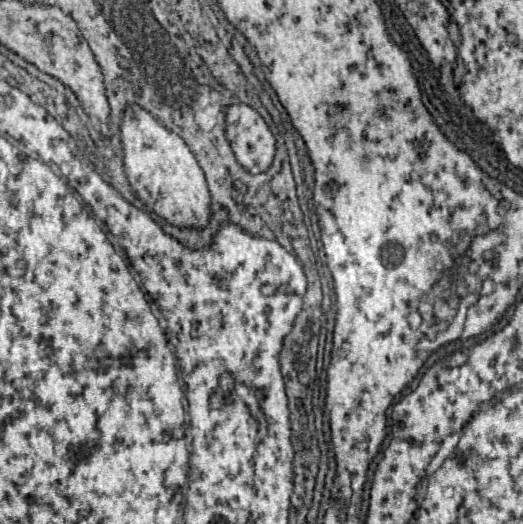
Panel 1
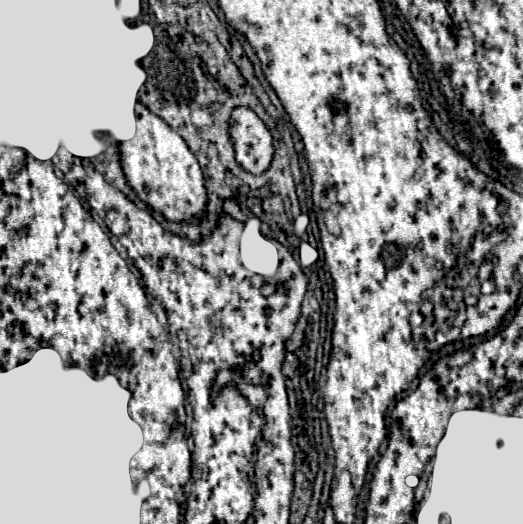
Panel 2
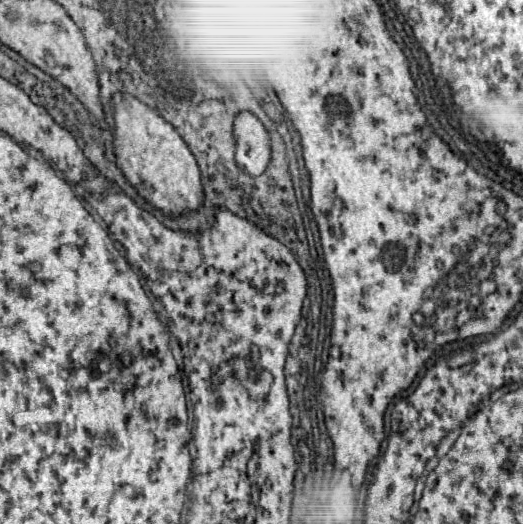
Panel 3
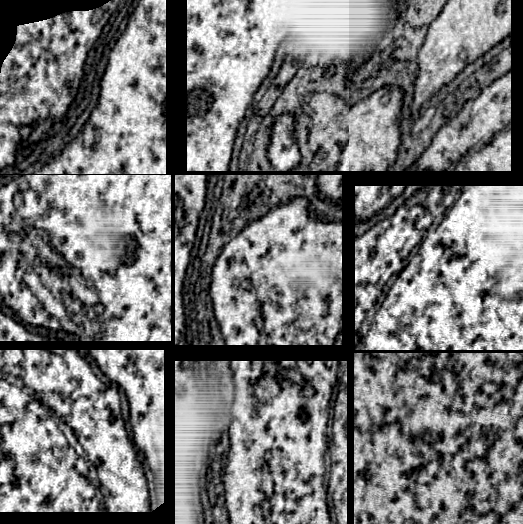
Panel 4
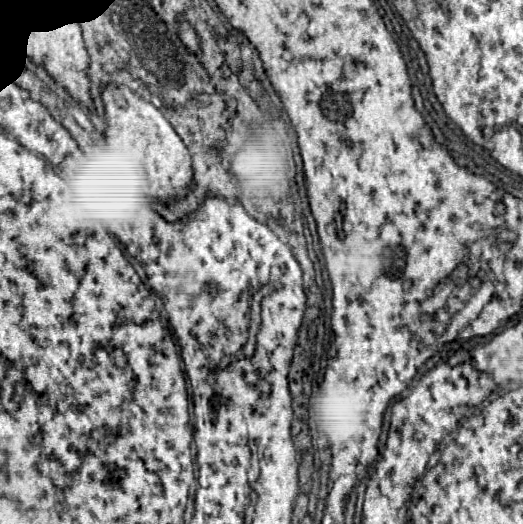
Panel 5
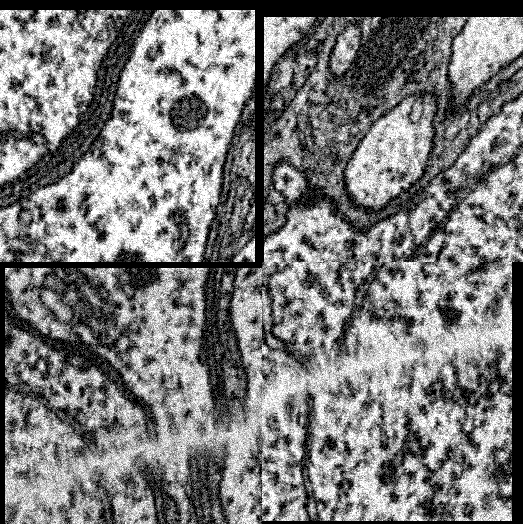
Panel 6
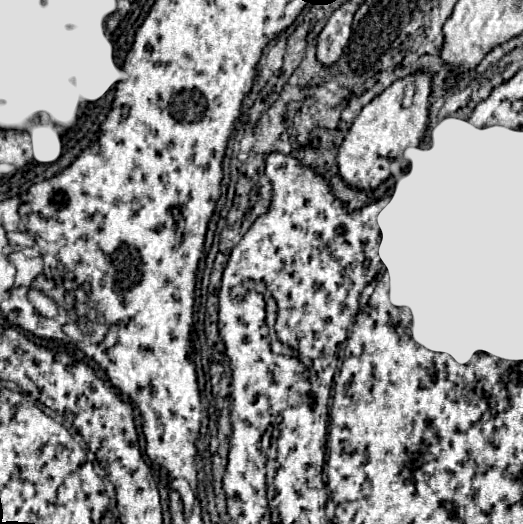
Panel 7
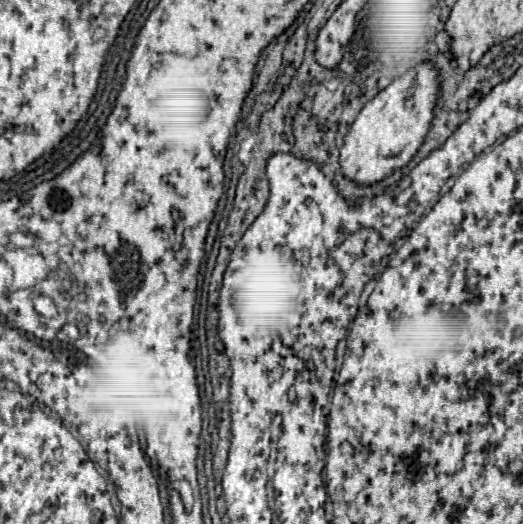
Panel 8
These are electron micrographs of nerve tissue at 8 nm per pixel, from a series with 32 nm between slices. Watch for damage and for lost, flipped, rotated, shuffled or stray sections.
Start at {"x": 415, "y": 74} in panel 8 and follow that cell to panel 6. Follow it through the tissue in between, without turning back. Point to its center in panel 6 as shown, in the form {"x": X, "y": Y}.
{"x": 393, "y": 155}

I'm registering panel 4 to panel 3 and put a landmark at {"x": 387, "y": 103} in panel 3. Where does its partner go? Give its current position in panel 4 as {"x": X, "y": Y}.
{"x": 126, "y": 102}

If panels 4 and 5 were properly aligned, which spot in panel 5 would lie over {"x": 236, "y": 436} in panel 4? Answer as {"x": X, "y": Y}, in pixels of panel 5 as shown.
{"x": 284, "y": 424}

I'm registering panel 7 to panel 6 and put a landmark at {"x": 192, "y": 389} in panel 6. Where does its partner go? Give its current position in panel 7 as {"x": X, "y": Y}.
{"x": 179, "y": 386}

